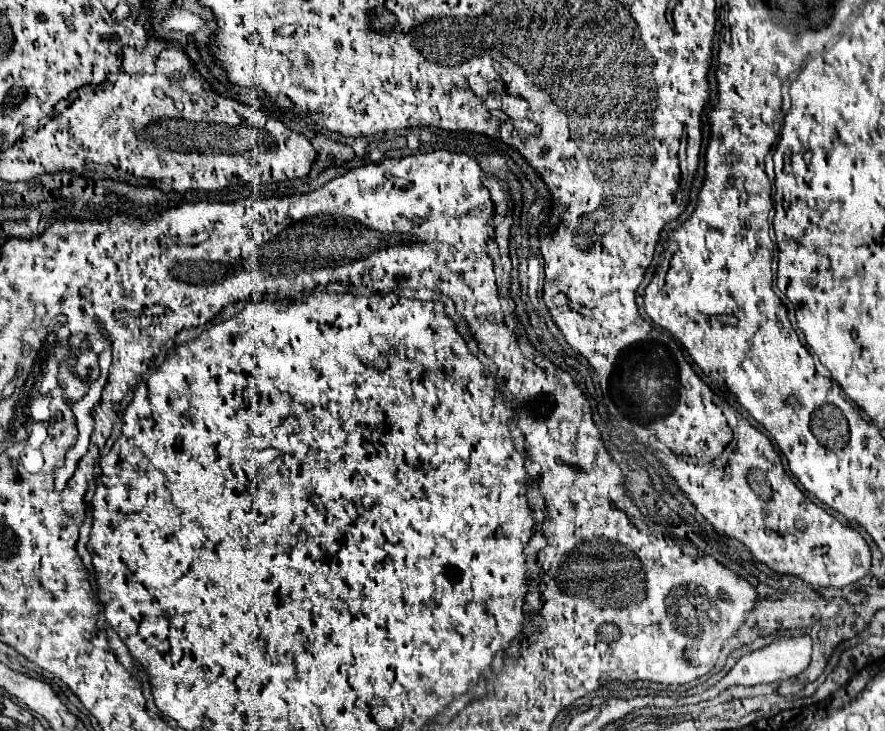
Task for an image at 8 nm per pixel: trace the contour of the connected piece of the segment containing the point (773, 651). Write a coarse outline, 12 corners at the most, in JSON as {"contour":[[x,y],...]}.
{"contour":[[776,638],[742,656],[710,690],[732,684],[756,686],[798,676],[810,664],[812,638]]}

